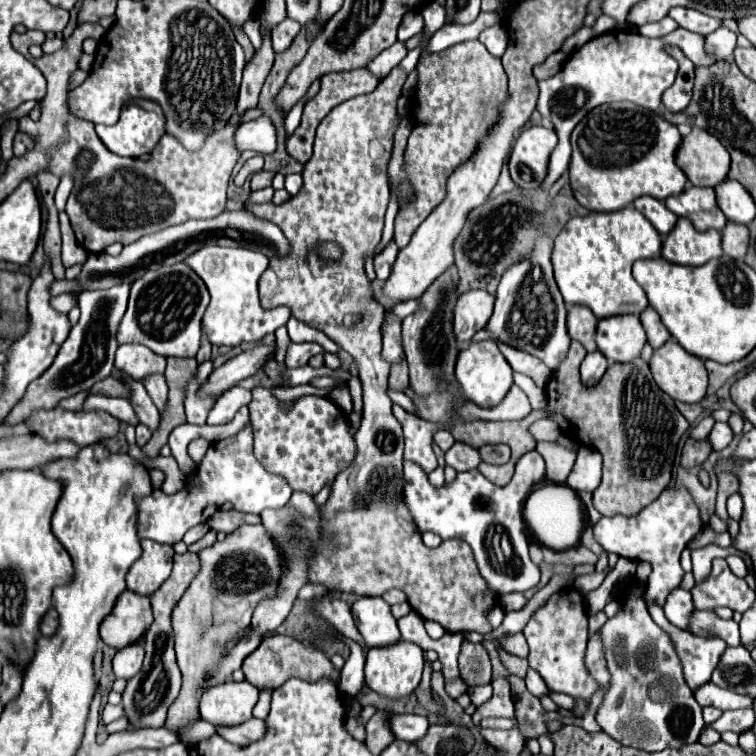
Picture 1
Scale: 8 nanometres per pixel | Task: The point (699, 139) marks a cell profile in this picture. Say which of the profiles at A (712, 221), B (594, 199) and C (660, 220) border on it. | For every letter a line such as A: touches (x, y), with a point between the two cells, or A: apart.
A: touches (700, 186)
B: touches (679, 165)
C: apart

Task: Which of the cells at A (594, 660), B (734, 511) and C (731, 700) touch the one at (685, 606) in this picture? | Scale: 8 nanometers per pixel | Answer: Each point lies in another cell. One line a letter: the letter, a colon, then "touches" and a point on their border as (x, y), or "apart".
A: apart
B: apart
C: apart

